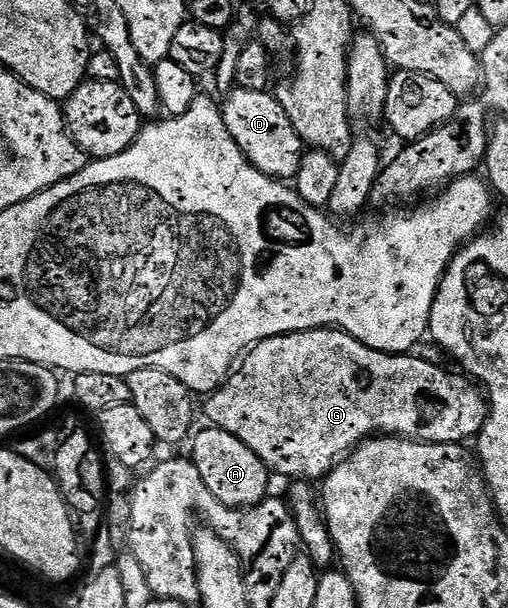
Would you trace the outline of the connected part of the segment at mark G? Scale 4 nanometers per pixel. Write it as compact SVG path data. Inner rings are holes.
M336 328L300 330L252 347L224 384L204 399L205 414L212 425L243 440L274 475L282 474L288 480L321 480L366 438L396 436L411 442L454 444L464 443L464 438L476 439L489 415L489 403L468 377L447 371L445 366L427 364L412 353L384 354L367 348Z

